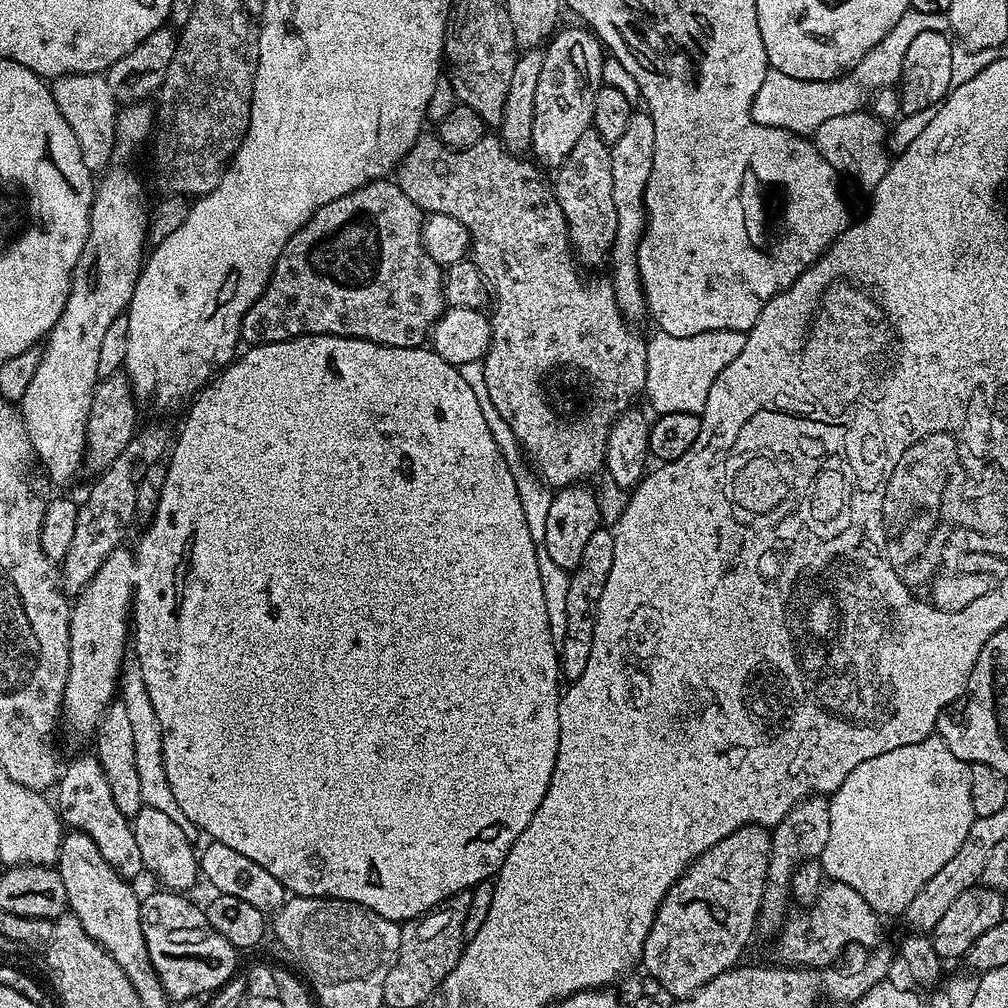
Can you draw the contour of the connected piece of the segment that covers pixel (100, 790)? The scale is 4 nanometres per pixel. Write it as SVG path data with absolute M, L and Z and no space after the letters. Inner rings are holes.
M94 754L76 756L63 765L59 781L54 789L54 803L59 811L61 821L69 829L86 834L98 846L98 854L114 866L114 870L125 880L135 881L136 875L144 872L142 854L134 838L134 830L129 817L118 810L110 794L110 782L102 770L100 760ZM56 795L56 796L55 796Z

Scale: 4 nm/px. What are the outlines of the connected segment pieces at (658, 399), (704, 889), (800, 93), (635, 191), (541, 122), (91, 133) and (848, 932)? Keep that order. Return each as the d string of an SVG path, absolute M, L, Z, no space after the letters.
M659 330L653 331L646 343L646 386L643 395L648 396L648 404L656 416L662 414L700 414L706 406L706 398L710 398L710 386L714 386L714 378L742 354L742 346L746 346L746 335L734 330L710 330L702 334L694 334L690 338L674 338Z
M748 824L745 828L734 830L734 834L730 834L726 838L722 838L722 842L718 842L710 850L706 850L698 859L693 860L689 864L688 869L673 882L668 888L666 898L662 898L662 902L656 911L654 922L650 926L650 934L646 934L646 942L644 943L644 955L642 957L642 968L645 968L666 991L672 995L672 998L683 998L685 996L693 996L702 986L706 986L706 982L710 982L714 978L718 978L718 974L728 972L730 969L737 967L741 963L740 955L744 952L744 947L748 944L748 939L755 933L758 928L760 919L760 903L762 902L762 894L766 886L766 874L770 866L770 854L772 853L772 837L769 829L758 825Z
M909 10L902 18L858 62L855 68L847 74L835 80L803 80L802 78L790 78L790 74L782 74L771 70L765 71L765 76L758 80L756 93L752 95L751 114L754 122L758 122L767 128L781 128L801 134L812 134L822 122L827 122L829 118L838 118L838 114L850 114L861 111L866 97L877 92L880 88L891 88L897 83L902 74L902 62L906 58L906 50L910 47L910 42L914 42L917 34L922 34L922 30L938 30L948 32L948 17L945 13L926 14Z
M647 110L633 111L630 122L626 122L626 131L618 142L610 145L610 179L614 186L614 214L618 216L618 228L614 234L610 265L612 276L610 283L614 290L614 298L618 302L618 310L625 320L637 322L645 319L648 304L644 301L644 287L638 274L638 246L644 237L644 226L648 222L648 207L644 205L646 182L650 182L650 170L654 158L654 122Z
M561 27L543 49L542 74L538 74L538 90L534 94L534 132L530 152L535 163L548 170L559 168L574 148L574 142L592 128L594 102L602 86L605 49L591 30L579 27Z
M91 72L58 76L51 81L50 87L54 102L58 102L58 110L62 110L62 118L70 122L70 130L74 130L74 138L78 138L82 162L86 162L86 166L94 174L103 173L109 167L108 159L111 158L112 151L118 148L116 138L118 105L108 85L107 75Z
M843 879L825 883L811 907L801 911L801 916L785 919L776 940L777 961L788 966L811 966L823 970L840 959L844 949L853 946L872 946L881 917Z

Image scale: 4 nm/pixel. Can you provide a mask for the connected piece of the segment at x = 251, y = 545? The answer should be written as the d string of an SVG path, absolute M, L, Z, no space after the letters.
M299 336L299 337L298 337L298 338L294 338L294 339L293 339L293 340L287 340L287 341L286 341L286 342L274 342L274 343L273 343L273 344L257 344L257 345L255 345L255 346L252 346L252 347L249 347L249 348L248 348L248 349L247 349L247 351L248 351L248 353L246 353L246 354L245 354L245 356L244 356L244 357L242 357L242 356L243 356L243 355L241 355L241 356L240 356L240 357L239 357L239 358L236 358L236 359L233 359L233 361L232 361L232 363L231 363L231 364L229 364L229 365L228 365L228 367L227 367L227 368L225 368L225 369L223 369L223 370L221 370L221 371L219 371L219 372L217 372L217 373L216 373L216 375L215 375L215 376L213 376L213 377L212 377L212 379L211 379L211 380L209 380L209 381L208 381L208 383L207 383L207 384L205 384L205 385L204 385L204 387L203 387L203 388L201 388L201 389L200 389L200 391L199 391L199 392L197 392L197 393L196 393L196 395L195 395L195 397L194 397L194 399L193 399L193 400L192 400L192 401L191 401L191 404L192 404L192 403L193 403L193 404L192 404L192 409L190 409L190 410L189 410L189 412L188 412L188 417L186 417L186 418L185 418L185 420L184 420L184 425L182 425L182 426L181 426L181 428L180 428L180 437L178 437L178 435L177 435L177 436L176 436L176 437L175 437L175 440L174 440L174 443L173 443L173 444L172 444L172 445L171 445L171 448L170 448L170 459L169 459L169 460L168 460L168 461L167 461L167 466L168 466L168 473L167 473L167 474L166 474L166 486L162 486L162 498L161 498L161 499L160 499L160 501L159 501L159 502L158 502L158 510L157 510L157 511L156 511L156 513L154 513L154 515L153 515L153 516L152 516L152 519L151 519L151 520L149 520L149 521L147 521L147 524L146 524L146 527L145 527L145 528L148 528L148 529L146 529L146 530L145 530L145 532L144 532L144 533L142 533L142 534L141 534L141 536L140 536L140 541L138 541L138 542L137 542L137 544L136 544L136 548L135 548L135 547L134 547L134 559L135 559L135 561L136 561L136 565L135 565L135 566L134 566L134 599L133 599L133 602L132 602L132 611L131 611L131 613L130 613L130 620L131 620L131 623L132 623L132 624L133 624L133 625L134 625L134 652L135 652L135 648L136 648L136 656L134 656L134 663L135 663L135 664L136 664L136 665L137 665L137 666L139 666L139 668L140 668L140 669L141 669L141 670L142 670L142 682L146 682L146 694L150 694L150 702L151 702L151 703L152 703L152 705L153 705L153 706L154 706L154 714L158 714L158 726L162 726L162 762L163 762L163 763L164 763L164 765L165 765L165 766L166 766L166 782L170 782L170 790L171 790L171 791L172 791L172 793L173 793L173 794L174 794L174 802L175 802L175 803L176 803L176 804L177 804L177 805L178 805L178 806L182 806L182 814L186 814L186 818L190 818L190 822L194 822L194 826L195 826L195 827L196 827L196 828L197 828L197 830L199 830L199 831L200 831L200 832L201 832L201 833L203 833L203 832L205 832L205 834L206 834L206 835L208 835L208 837L207 837L207 839L208 839L208 840L209 840L209 841L213 841L213 840L217 840L217 841L218 841L218 842L222 842L222 846L231 846L231 848L233 848L233 850L238 850L238 854L243 854L243 856L244 856L244 857L246 857L246 858L250 858L250 862L258 862L258 866L262 866L262 870L267 870L267 871L268 871L268 872L269 872L269 874L274 874L274 878L278 878L278 882L282 882L282 886L283 886L283 887L284 887L284 891L285 891L285 893L288 893L288 894L291 894L291 895L293 895L293 896L326 896L326 897L328 897L328 899L329 899L329 900L349 900L349 901L350 901L350 902L358 902L358 903L359 903L359 904L361 904L361 905L362 905L362 906L366 906L366 907L367 907L367 908L369 908L369 909L370 909L370 910L374 910L374 914L382 914L382 918L390 918L390 919L391 919L391 920L394 920L394 921L397 921L397 922L403 922L403 921L405 921L405 920L419 920L419 919L420 919L420 917L421 917L421 916L423 916L423 915L424 915L424 913L425 913L425 912L428 912L428 911L430 911L430 910L431 910L431 909L432 909L432 908L436 908L436 907L438 907L438 906L439 906L439 904L440 904L440 903L442 903L442 901L444 901L444 900L448 900L448 899L450 899L450 898L451 898L451 897L452 897L452 896L453 896L453 895L454 895L454 894L458 894L458 893L459 893L459 892L466 892L466 891L469 891L469 890L471 890L471 889L473 889L473 888L475 888L475 887L476 887L476 885L477 885L477 884L480 884L480 883L481 883L481 882L483 882L483 881L484 881L484 880L492 880L492 879L493 879L493 877L495 877L495 875L496 875L496 873L497 873L497 872L499 872L499 871L500 871L500 867L501 867L501 866L502 866L502 862L503 862L503 861L504 861L504 859L505 859L505 858L506 858L506 854L507 854L507 853L508 853L508 851L509 851L509 850L510 850L510 846L514 846L514 842L515 842L515 841L516 841L516 839L517 839L517 838L518 838L518 834L522 834L522 830L526 830L526 826L530 826L530 818L534 818L534 810L538 810L538 806L542 806L542 798L546 798L546 790L547 790L547 789L548 789L548 787L549 787L549 786L550 786L550 774L554 774L554 762L555 762L555 761L556 761L556 759L557 759L557 758L558 758L558 730L559 730L559 729L560 729L560 727L559 727L559 726L558 726L558 706L559 706L559 705L560 705L560 697L561 697L561 695L562 695L562 673L561 673L561 670L560 670L560 658L559 658L559 655L558 655L558 646L557 646L557 644L556 644L556 643L555 643L555 642L554 642L554 638L553 638L553 637L552 637L552 635L551 635L551 634L550 634L550 618L549 618L549 617L548 617L548 615L547 615L547 614L546 614L546 598L545 598L545 596L543 596L543 594L542 594L542 577L541 577L541 576L539 576L539 574L538 574L538 554L537 554L537 553L536 553L536 546L537 546L537 545L536 545L536 543L535 543L535 542L534 542L534 538L530 538L530 526L526 526L526 514L522 514L522 502L521 502L521 501L520 501L520 499L519 499L519 498L518 498L518 486L517 486L517 485L516 485L516 483L515 483L515 482L514 482L514 474L510 474L510 466L506 466L506 462L505 462L505 461L504 461L504 456L503 456L503 455L502 455L502 454L501 454L501 452L500 452L500 451L499 451L499 450L498 450L498 442L494 442L494 434L490 434L490 426L489 426L489 425L488 425L488 423L487 423L487 422L486 422L486 414L482 414L482 406L478 406L478 397L477 397L477 396L475 396L475 395L474 395L474 390L470 390L470 386L469 386L469 385L468 385L468 384L467 384L467 383L466 383L466 378L462 378L462 374L461 374L461 373L460 373L460 369L459 369L459 367L457 367L457 365L454 365L454 364L451 364L451 363L450 363L450 362L446 362L446 358L442 358L442 357L441 357L441 356L439 356L439 355L438 355L438 353L436 353L436 352L433 352L433 351L432 351L432 349L431 349L431 347L428 347L428 346L421 346L421 347L419 347L419 348L388 348L388 347L387 347L387 346L386 346L386 345L384 345L384 344L375 344L375 343L374 343L374 342L370 342L370 341L369 341L369 340L359 340L359 339L358 339L358 338L350 338L350 337L349 337L349 336Z

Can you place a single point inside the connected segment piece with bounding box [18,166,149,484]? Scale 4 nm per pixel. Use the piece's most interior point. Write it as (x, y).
(55, 408)

